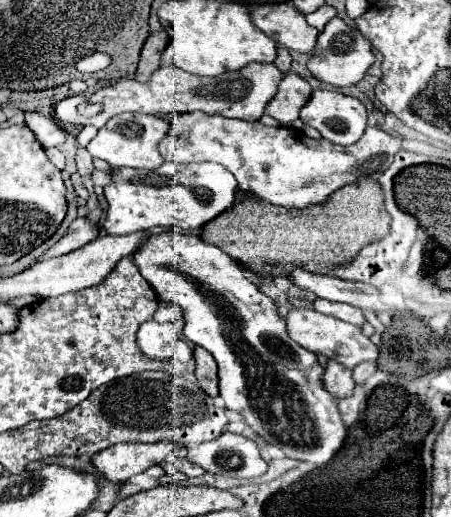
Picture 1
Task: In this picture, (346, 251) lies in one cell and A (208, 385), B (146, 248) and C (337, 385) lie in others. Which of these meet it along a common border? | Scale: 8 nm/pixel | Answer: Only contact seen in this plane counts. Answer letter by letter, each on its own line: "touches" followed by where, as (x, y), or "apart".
A: apart
B: touches (222, 250)
C: apart

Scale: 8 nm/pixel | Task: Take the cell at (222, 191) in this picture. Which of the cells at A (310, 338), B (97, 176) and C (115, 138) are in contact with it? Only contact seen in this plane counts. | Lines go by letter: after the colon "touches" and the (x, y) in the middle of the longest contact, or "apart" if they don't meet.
A: apart
B: touches (112, 179)
C: touches (140, 168)

